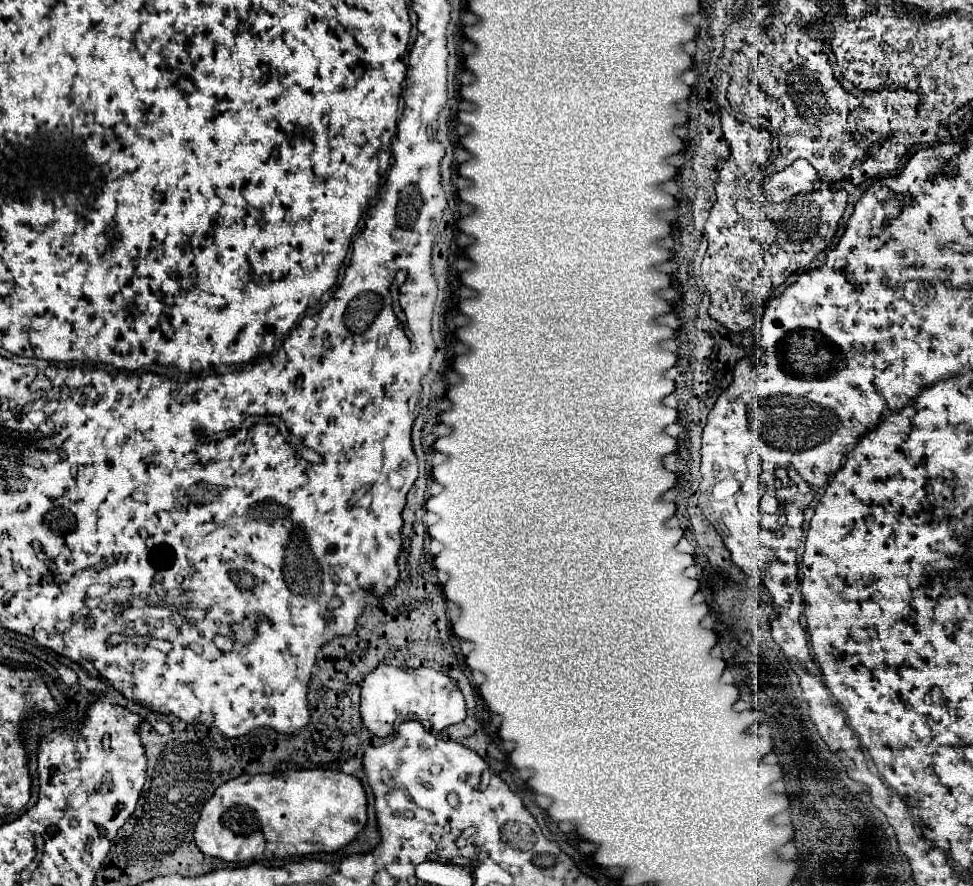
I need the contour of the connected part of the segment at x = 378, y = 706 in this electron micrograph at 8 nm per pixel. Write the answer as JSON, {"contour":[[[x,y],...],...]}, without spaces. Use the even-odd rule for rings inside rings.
{"contour":[[[380,664],[374,672],[370,672],[360,690],[360,714],[364,726],[376,734],[376,736],[392,736],[394,734],[394,722],[398,718],[418,718],[428,720],[434,730],[444,730],[452,724],[458,724],[466,718],[466,706],[464,696],[456,682],[434,670],[434,668],[398,668],[398,666],[386,666]]]}

